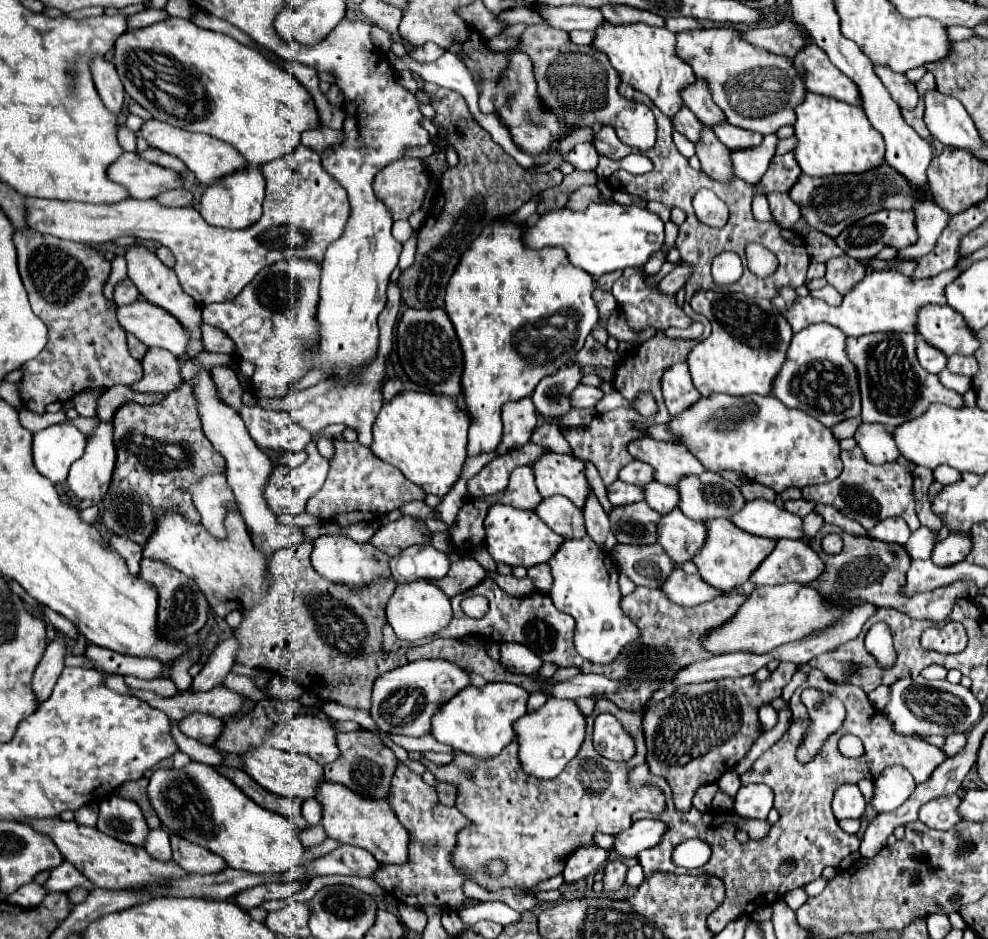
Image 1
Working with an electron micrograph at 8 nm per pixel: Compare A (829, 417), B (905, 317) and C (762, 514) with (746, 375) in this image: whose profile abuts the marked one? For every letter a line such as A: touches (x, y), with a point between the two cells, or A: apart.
A: touches (782, 364)
B: touches (788, 323)
C: apart

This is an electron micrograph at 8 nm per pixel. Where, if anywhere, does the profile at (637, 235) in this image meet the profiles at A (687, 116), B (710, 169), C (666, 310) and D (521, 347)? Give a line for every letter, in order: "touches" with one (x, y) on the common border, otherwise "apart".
A: apart
B: apart
C: touches (631, 268)
D: touches (558, 247)

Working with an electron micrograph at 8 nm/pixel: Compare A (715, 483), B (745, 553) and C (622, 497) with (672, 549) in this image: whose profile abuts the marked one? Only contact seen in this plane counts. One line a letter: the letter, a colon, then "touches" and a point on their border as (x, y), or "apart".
A: touches (690, 517)
B: touches (704, 542)
C: apart

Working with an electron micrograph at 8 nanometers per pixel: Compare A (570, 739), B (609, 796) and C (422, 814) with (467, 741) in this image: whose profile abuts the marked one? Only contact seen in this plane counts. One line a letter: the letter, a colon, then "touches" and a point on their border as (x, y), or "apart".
A: touches (514, 724)
B: touches (496, 756)
C: apart

